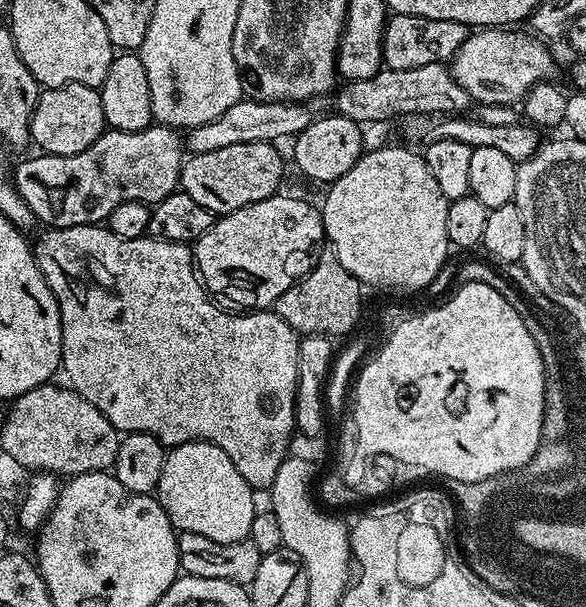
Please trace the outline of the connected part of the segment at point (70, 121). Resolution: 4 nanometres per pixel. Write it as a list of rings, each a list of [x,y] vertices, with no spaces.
[[[69,83],[59,87],[47,87],[36,101],[30,126],[30,142],[39,152],[48,155],[71,155],[84,153],[92,141],[96,141],[107,130],[99,88]]]

